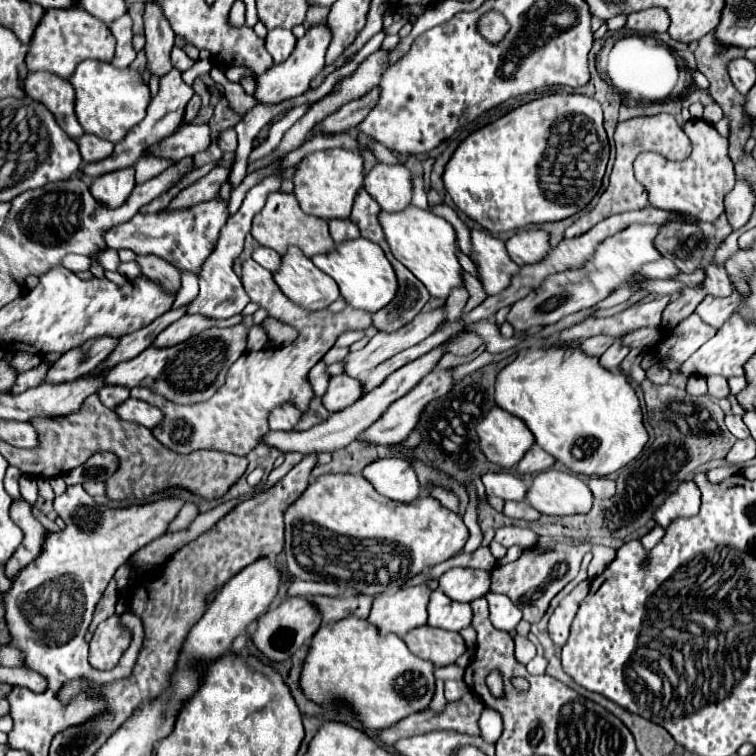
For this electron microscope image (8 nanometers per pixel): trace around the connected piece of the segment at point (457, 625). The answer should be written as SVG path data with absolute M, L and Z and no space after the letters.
M438 588L432 590L430 602L428 602L428 624L430 626L458 632L470 626L470 620L472 620L470 604L454 602Z

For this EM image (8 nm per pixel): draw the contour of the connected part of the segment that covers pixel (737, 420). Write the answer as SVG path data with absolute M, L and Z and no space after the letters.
M726 416L726 426L736 438L748 438L750 432L746 430L746 424L742 422L740 416Z

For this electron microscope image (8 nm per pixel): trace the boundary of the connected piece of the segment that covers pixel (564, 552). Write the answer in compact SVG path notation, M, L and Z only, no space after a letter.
M556 544L550 550L538 552L538 548L524 550L516 562L506 566L496 566L492 572L490 592L506 594L524 614L524 620L530 624L540 622L546 614L550 600L572 580L580 570L582 556L588 552L588 546L570 546L570 544Z

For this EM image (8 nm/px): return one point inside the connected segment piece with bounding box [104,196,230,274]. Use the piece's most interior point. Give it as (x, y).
(186, 237)

